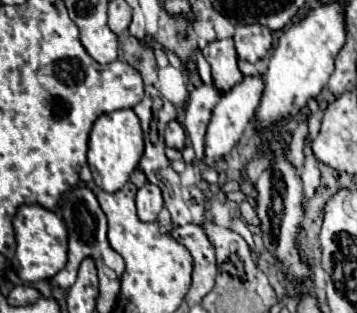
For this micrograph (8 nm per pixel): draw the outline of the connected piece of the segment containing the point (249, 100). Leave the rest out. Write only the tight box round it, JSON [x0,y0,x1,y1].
[203,76,263,168]

